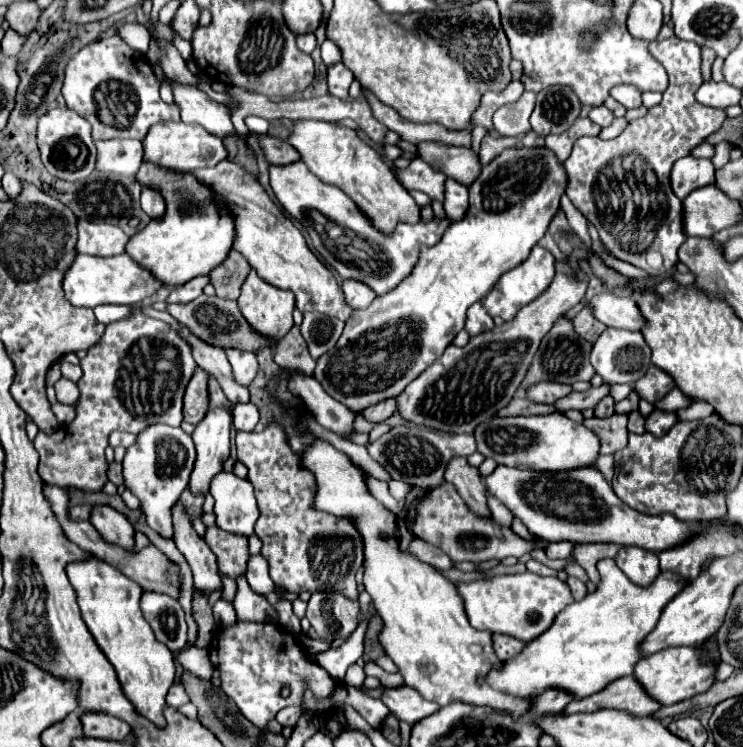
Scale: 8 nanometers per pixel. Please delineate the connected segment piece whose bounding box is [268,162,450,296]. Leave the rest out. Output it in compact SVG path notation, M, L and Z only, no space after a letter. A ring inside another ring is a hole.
M302 162L286 166L268 166L270 186L282 208L296 218L312 238L312 246L346 280L360 280L374 288L378 296L390 292L408 276L418 260L420 244L436 244L450 220L432 220L418 224L398 224L392 236L384 236L368 224L356 204L336 186L324 184L304 168Z

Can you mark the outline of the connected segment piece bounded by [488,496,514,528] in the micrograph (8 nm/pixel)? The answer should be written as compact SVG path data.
M488 496L488 506L492 508L492 520L496 520L498 526L502 528L512 528L512 514L508 512L508 508L504 508L504 504L498 504L496 498Z

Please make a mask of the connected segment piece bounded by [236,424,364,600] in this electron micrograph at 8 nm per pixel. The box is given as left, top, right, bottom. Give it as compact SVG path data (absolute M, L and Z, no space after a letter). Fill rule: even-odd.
M270 424L264 432L256 434L256 432L236 432L236 448L238 448L238 460L244 462L244 466L248 468L248 480L252 482L254 486L254 494L256 494L256 500L258 500L258 508L260 508L260 518L256 522L256 534L258 538L262 540L262 556L268 560L270 564L270 578L274 580L276 586L282 586L286 592L340 592L344 594L346 598L350 600L358 600L358 588L356 588L356 572L360 570L362 566L362 560L364 560L364 552L362 552L362 540L360 540L360 534L356 532L354 524L350 520L340 520L336 516L326 516L326 512L316 512L310 508L312 504L312 474L310 472L304 472L304 468L300 468L300 458L298 454L294 454L290 448L288 448L288 442L286 442L286 434L280 426L276 424Z

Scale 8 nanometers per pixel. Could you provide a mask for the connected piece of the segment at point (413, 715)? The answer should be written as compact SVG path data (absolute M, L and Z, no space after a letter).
M398 686L398 688L384 688L380 700L390 708L390 712L408 724L414 724L416 720L422 720L424 716L430 716L430 712L436 712L440 706L424 700L414 688Z

